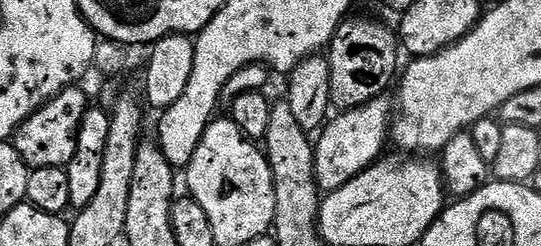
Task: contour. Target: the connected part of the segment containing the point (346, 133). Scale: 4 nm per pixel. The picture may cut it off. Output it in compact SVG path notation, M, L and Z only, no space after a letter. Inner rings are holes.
M381 95L376 100L370 100L368 104L360 108L349 108L340 111L338 113L339 117L336 120L334 117L318 133L313 147L315 149L315 181L319 183L320 193L326 194L345 186L345 182L357 178L357 174L361 174L365 169L370 168L384 155L383 147L386 146L387 140L389 144L389 133L393 128L393 104L392 101L390 104L387 99L386 95Z

